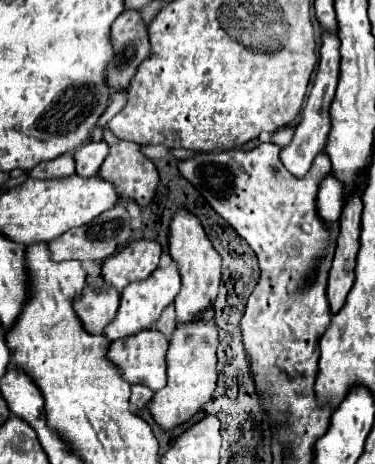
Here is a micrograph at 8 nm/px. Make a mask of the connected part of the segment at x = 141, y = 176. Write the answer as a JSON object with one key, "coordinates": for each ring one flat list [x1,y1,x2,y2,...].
{"coordinates":[[104,128,104,142,110,146,110,154,104,160,104,164,100,166,98,176,108,180,116,188,118,200,122,200,122,196,126,196,128,200,132,200,138,206,148,206,152,202,152,198,156,196,156,188,160,182,160,176,158,176,154,162,142,154,138,144,116,138,112,132,108,132,108,128]]}

